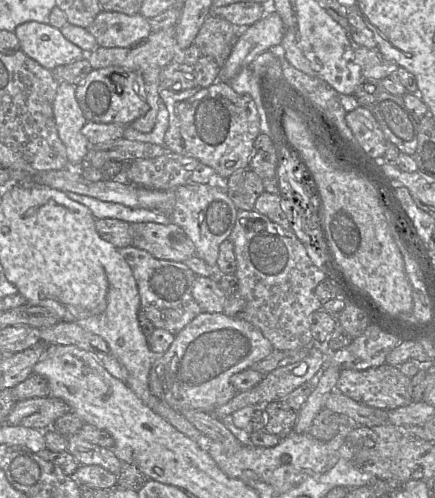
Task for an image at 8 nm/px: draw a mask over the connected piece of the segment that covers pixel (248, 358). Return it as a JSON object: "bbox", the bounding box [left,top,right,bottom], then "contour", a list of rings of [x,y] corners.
{"bbox":[150,312,273,413],"contour":[[[201,312],[175,335],[165,353],[155,353],[150,392],[177,412],[194,408],[212,413],[236,395],[230,377],[251,368],[273,351],[271,342],[246,319],[231,318],[223,312]]]}

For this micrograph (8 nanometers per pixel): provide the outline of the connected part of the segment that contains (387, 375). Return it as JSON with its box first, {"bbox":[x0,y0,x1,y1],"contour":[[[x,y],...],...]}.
{"bbox":[335,363,413,409],"contour":[[[388,363],[366,370],[342,369],[335,390],[360,404],[380,409],[413,402],[411,378]]]}

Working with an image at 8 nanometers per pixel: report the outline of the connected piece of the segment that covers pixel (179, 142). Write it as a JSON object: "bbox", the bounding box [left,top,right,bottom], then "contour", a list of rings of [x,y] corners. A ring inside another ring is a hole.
{"bbox":[159,80,261,181],"contour":[[[222,80],[205,88],[196,86],[179,92],[162,88],[159,96],[169,112],[169,127],[165,134],[168,151],[196,158],[210,166],[215,170],[219,181],[225,181],[239,169],[248,168],[255,139],[261,133],[259,112],[251,96],[238,94],[229,82]]]}

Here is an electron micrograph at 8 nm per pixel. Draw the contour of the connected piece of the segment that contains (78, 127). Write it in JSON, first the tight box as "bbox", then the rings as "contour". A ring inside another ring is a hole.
{"bbox":[53,83,90,163],"contour":[[[59,83],[53,102],[53,115],[59,138],[66,148],[68,162],[81,163],[90,144],[81,132],[87,120],[76,99],[76,86]]]}

